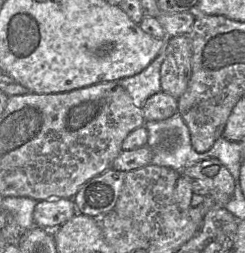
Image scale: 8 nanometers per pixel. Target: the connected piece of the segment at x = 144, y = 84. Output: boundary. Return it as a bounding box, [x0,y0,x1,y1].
[115,45,166,108]

